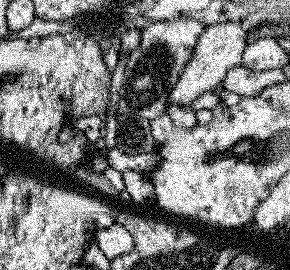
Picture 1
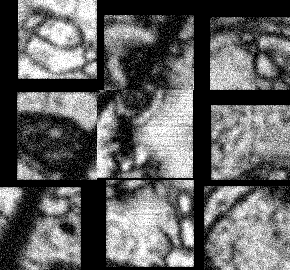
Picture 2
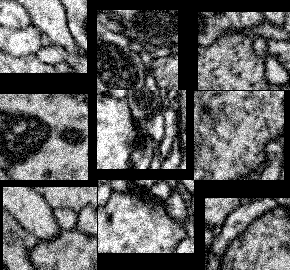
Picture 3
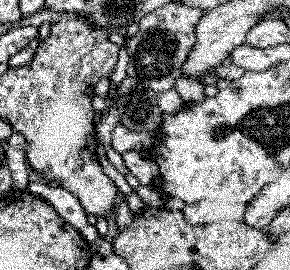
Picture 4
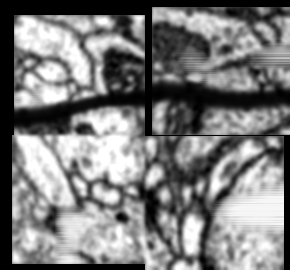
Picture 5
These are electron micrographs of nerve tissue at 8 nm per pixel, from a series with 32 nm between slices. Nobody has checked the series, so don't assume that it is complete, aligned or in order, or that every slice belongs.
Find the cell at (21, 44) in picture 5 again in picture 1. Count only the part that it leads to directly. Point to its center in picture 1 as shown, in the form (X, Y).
(220, 47)

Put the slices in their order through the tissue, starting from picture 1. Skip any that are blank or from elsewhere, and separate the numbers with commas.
1, 4, 3, 2, 5

